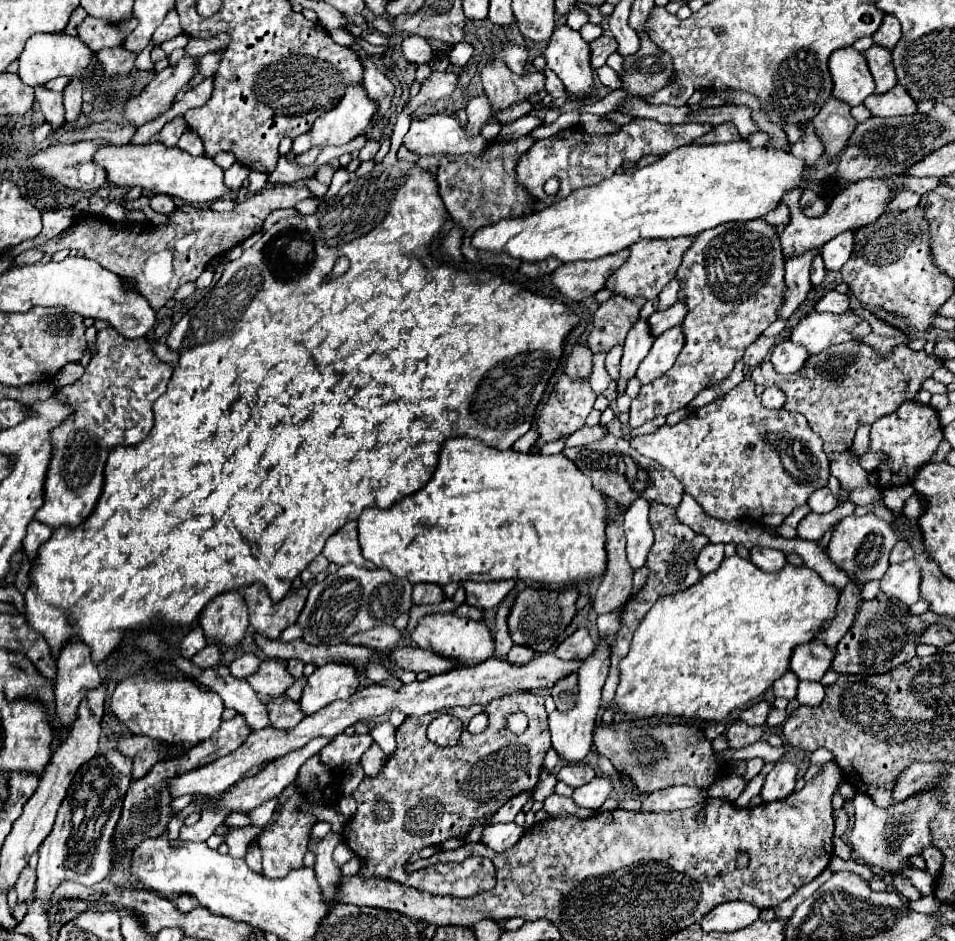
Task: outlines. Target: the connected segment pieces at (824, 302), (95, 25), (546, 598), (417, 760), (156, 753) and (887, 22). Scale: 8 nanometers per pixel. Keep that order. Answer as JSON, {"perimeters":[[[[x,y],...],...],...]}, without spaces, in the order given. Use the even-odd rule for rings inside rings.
{"perimeters":[[[[828,291],[818,303],[816,303],[816,311],[818,313],[844,313],[850,307],[850,297],[846,293],[838,293],[838,291]]],[[[86,17],[86,19],[76,27],[76,31],[78,31],[78,37],[80,37],[86,45],[90,45],[92,51],[100,51],[100,49],[106,49],[106,47],[122,45],[136,25],[138,25],[138,21],[136,21],[136,17],[132,17],[132,21],[118,31],[118,27],[110,25],[110,23],[104,21],[104,19]]],[[[532,587],[522,589],[516,595],[516,601],[508,613],[508,629],[512,641],[516,645],[530,647],[536,653],[550,651],[556,639],[564,633],[566,625],[572,621],[576,613],[576,599],[578,599],[576,589],[566,589],[566,591],[548,591],[548,589],[532,589]]],[[[516,691],[512,695],[504,695],[500,699],[490,701],[486,707],[482,707],[482,705],[450,707],[450,709],[442,709],[440,713],[430,713],[430,715],[422,715],[422,717],[406,717],[406,721],[396,729],[396,741],[398,741],[398,751],[394,757],[386,759],[380,775],[364,777],[364,781],[352,793],[354,799],[358,801],[358,809],[356,809],[356,815],[346,823],[344,837],[348,841],[348,847],[366,863],[366,869],[362,869],[360,875],[390,877],[398,883],[406,883],[404,867],[406,867],[406,861],[414,853],[418,853],[420,849],[430,847],[430,845],[440,845],[442,841],[446,841],[450,837],[466,837],[466,833],[470,831],[470,827],[474,825],[476,819],[480,819],[482,815],[484,817],[492,815],[498,807],[502,807],[506,803],[506,799],[510,799],[522,791],[528,791],[536,785],[544,755],[550,747],[550,731],[548,731],[548,715],[544,711],[544,697],[534,695],[530,691]],[[480,711],[488,713],[488,727],[478,735],[472,735],[472,733],[468,733],[468,729],[464,729],[458,745],[440,747],[426,737],[428,725],[438,715],[444,715],[444,713],[456,715],[462,721],[462,725],[468,727],[470,719]],[[506,711],[524,711],[528,715],[530,725],[522,735],[514,735],[504,729]],[[422,781],[432,781],[432,787],[430,785],[426,787]],[[376,797],[384,797],[392,807],[394,815],[386,823],[378,823],[374,819],[372,805],[374,805]]],[[[142,735],[122,737],[118,743],[118,751],[134,761],[134,771],[132,771],[134,779],[140,779],[142,775],[146,775],[150,771],[150,767],[154,763],[158,763],[160,759],[166,759],[162,745],[158,741],[154,743],[154,739],[150,739],[150,737],[142,737]]],[[[886,15],[884,21],[882,21],[882,25],[880,25],[880,29],[872,35],[872,39],[874,39],[876,45],[888,47],[888,49],[892,49],[898,43],[900,37],[902,37],[902,27],[900,27],[898,19],[892,17],[892,15]]]]}

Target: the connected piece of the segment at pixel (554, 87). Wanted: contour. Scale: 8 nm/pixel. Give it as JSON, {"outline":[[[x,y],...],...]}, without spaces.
{"outline":[[[546,69],[544,75],[546,75],[546,93],[548,93],[552,99],[558,99],[558,97],[566,95],[566,89],[564,89],[562,81],[560,81],[550,69]]]}

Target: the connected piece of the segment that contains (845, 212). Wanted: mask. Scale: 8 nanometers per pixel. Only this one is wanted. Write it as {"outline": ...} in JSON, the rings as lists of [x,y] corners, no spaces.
{"outline":[[[862,179],[858,183],[854,183],[852,187],[844,189],[840,195],[834,197],[834,201],[830,203],[826,215],[810,219],[800,211],[798,205],[800,199],[800,191],[790,191],[790,195],[786,195],[784,203],[788,205],[790,213],[792,213],[792,221],[788,223],[788,227],[782,231],[780,241],[782,241],[782,251],[784,251],[784,259],[794,257],[798,253],[804,253],[808,249],[814,247],[822,247],[826,245],[830,239],[834,239],[838,233],[846,231],[846,229],[858,229],[862,225],[870,225],[874,223],[886,209],[888,201],[892,199],[892,193],[888,189],[888,181],[878,181],[878,179]]]}

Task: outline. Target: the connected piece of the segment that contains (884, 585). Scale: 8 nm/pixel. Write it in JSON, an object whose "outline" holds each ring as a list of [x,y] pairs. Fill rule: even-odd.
{"outline":[[[914,559],[898,565],[890,565],[886,575],[880,579],[880,591],[906,605],[920,599],[920,569]]]}

